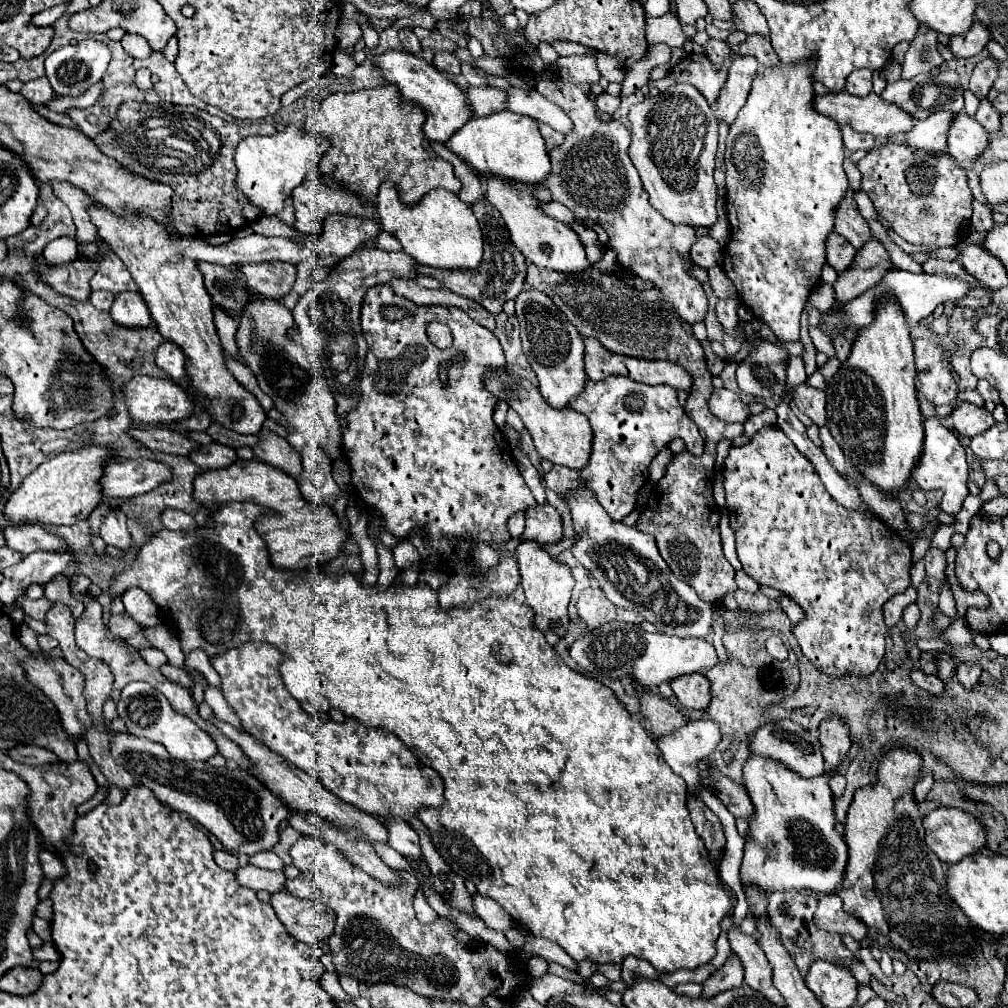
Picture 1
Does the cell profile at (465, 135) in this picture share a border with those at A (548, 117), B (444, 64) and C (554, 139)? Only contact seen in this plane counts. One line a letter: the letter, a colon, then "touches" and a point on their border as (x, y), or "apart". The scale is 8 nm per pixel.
A: touches (522, 114)
B: apart
C: touches (542, 137)

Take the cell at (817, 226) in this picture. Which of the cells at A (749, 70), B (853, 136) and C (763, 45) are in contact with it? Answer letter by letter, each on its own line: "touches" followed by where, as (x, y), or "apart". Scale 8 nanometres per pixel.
A: touches (746, 97)
B: touches (842, 141)
C: touches (770, 66)

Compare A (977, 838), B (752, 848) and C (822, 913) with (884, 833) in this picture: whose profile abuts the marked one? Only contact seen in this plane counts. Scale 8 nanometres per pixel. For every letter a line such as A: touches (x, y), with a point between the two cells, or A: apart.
A: touches (928, 845)
B: touches (845, 864)
C: touches (849, 913)

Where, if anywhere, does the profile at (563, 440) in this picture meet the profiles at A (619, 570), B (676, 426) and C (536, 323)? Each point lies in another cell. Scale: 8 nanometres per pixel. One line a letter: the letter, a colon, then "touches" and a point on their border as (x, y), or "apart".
A: apart
B: touches (591, 442)
C: touches (548, 402)

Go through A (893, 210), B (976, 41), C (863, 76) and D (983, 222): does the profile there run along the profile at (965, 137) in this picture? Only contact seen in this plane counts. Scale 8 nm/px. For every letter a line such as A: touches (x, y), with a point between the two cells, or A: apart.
A: touches (955, 159)
B: apart
C: apart
D: apart

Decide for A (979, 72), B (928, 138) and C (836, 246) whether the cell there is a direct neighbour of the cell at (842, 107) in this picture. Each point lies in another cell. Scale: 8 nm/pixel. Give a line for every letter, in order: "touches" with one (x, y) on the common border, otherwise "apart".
A: apart
B: touches (912, 127)
C: apart

